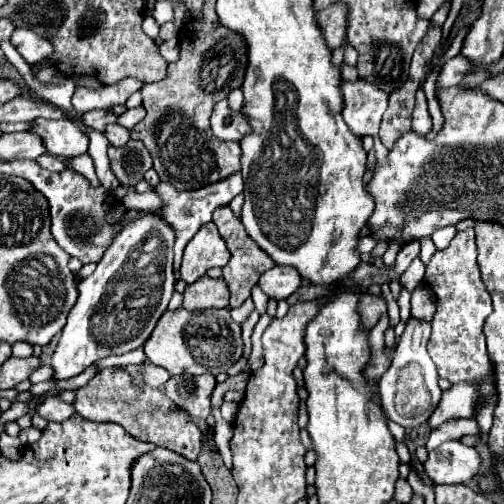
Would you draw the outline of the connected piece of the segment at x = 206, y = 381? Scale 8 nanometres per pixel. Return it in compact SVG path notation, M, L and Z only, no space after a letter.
M178 374L172 376L166 382L166 394L168 398L186 410L194 418L206 420L210 416L210 394L216 386L216 380L212 374Z

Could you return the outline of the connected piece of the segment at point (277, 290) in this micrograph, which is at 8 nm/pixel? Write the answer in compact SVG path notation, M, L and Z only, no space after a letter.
M274 266L272 270L266 270L260 278L260 286L262 290L276 300L288 298L290 294L294 294L298 290L302 282L302 276L298 274L296 268L292 266Z

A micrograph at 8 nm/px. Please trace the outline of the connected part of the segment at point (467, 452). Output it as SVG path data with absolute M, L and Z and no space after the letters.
M450 440L428 454L424 472L434 484L466 484L478 474L480 464L482 458L474 446Z

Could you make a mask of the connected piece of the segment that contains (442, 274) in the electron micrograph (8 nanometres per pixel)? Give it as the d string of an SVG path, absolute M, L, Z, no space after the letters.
M464 230L454 236L446 250L438 250L430 264L426 266L424 282L436 296L436 314L432 318L432 336L428 342L428 352L438 366L440 378L448 378L452 384L464 380L484 380L482 382L482 404L478 406L476 420L480 424L480 434L488 434L492 428L492 414L494 414L494 388L486 380L490 374L490 360L484 342L484 320L492 312L492 300L488 290L484 288L480 266L476 262L476 234L474 230Z

